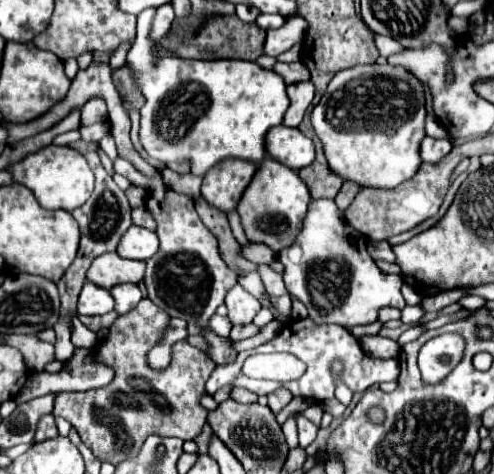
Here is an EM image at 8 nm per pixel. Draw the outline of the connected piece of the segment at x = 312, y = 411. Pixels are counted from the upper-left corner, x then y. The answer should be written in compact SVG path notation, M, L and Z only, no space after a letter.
M319 404L311 405L304 411L299 411L299 415L303 415L303 417L307 417L311 420L317 427L321 426L321 418L323 415L323 410Z

